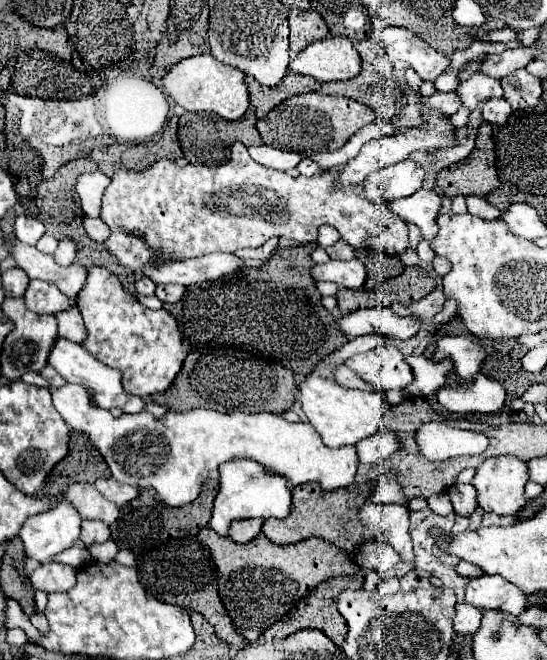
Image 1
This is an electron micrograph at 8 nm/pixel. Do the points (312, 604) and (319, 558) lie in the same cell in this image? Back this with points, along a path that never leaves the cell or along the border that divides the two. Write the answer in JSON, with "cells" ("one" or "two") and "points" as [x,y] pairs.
{"cells":"two","points":[[286,613],[294,609],[294,606],[300,600],[303,600],[309,591],[315,590],[315,587],[318,587],[322,582],[339,575],[345,575]]}

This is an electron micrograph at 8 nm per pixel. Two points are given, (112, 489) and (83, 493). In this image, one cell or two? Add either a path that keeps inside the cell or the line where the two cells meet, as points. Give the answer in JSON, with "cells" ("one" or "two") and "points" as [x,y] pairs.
{"cells":"two","points":[[94,483],[96,490],[98,490],[99,493],[102,493],[102,496],[104,498],[107,498],[108,500],[115,502],[115,505],[121,507]]}

